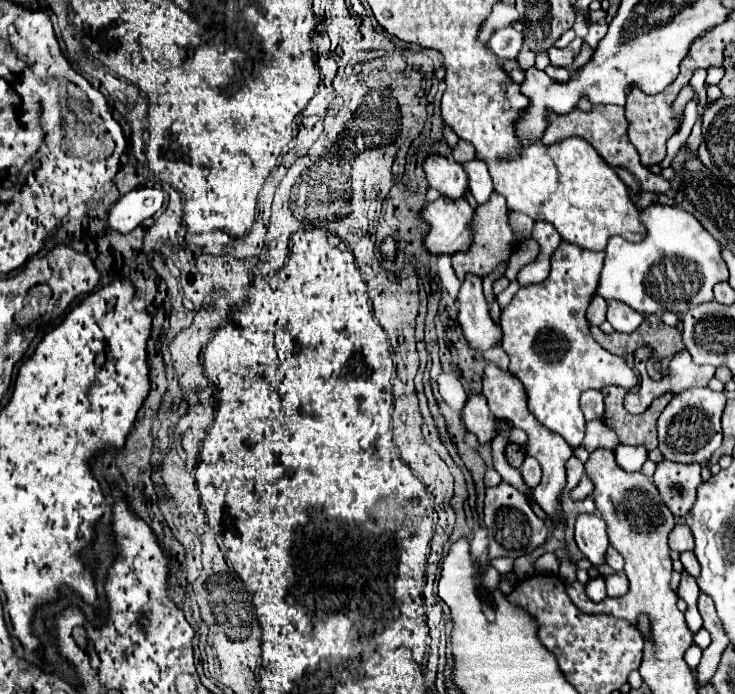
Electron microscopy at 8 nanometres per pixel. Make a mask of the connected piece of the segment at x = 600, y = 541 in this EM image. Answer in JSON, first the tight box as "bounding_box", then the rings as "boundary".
{"bounding_box":[574,513,608,567],"boundary":[[[596,513],[578,515],[574,537],[576,537],[578,549],[594,567],[604,565],[608,537],[606,537],[606,523],[600,515],[596,515]]]}

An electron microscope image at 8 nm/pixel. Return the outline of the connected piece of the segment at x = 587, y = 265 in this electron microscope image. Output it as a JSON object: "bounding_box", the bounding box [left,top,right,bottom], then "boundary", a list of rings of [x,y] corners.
{"bounding_box":[500,241,638,449],"boundary":[[[562,241],[552,255],[548,279],[522,287],[500,315],[502,345],[510,357],[508,369],[526,389],[528,411],[540,425],[564,437],[572,449],[576,449],[584,437],[586,419],[578,403],[580,393],[606,385],[630,389],[638,383],[638,377],[624,359],[602,349],[588,329],[586,307],[596,291],[602,263],[602,251],[588,251]]]}

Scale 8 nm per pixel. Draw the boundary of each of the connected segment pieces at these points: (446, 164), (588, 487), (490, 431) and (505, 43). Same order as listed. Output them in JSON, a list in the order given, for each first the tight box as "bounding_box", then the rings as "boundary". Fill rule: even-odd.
[{"bounding_box":[424,153,468,199],"boundary":[[[432,153],[424,159],[424,175],[428,187],[438,189],[448,199],[460,199],[468,189],[468,179],[460,163],[446,159],[444,155]]]},{"bounding_box":[572,475,594,501],"boundary":[[[586,475],[582,477],[582,481],[580,481],[580,485],[572,491],[572,501],[584,501],[586,497],[592,496],[594,491],[594,485]]]},{"bounding_box":[460,393,494,443],"boundary":[[[468,393],[468,401],[460,413],[466,429],[478,437],[480,443],[488,443],[494,437],[494,415],[490,413],[482,393]]]},{"bounding_box":[488,27,522,59],"boundary":[[[516,27],[494,31],[492,39],[488,41],[488,47],[498,59],[516,59],[522,47],[522,33]]]}]

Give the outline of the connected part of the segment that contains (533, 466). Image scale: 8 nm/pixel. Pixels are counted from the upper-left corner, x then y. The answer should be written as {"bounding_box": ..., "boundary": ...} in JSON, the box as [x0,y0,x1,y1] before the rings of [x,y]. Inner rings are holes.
{"bounding_box":[520,457,542,489],"boundary":[[[526,457],[526,459],[524,459],[524,463],[522,463],[522,467],[520,467],[520,473],[522,473],[522,477],[524,477],[524,481],[526,481],[526,485],[528,485],[528,487],[532,487],[532,489],[534,489],[534,487],[540,483],[542,471],[540,471],[540,465],[536,463],[536,459]]]}

